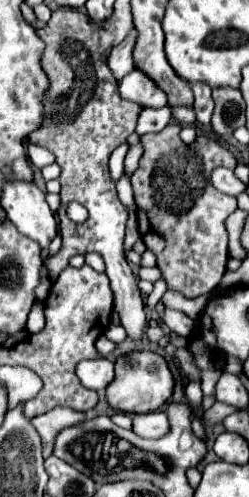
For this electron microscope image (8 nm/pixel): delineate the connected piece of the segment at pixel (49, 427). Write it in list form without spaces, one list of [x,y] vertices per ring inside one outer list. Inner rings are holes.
[[[54,408],[42,416],[36,416],[30,420],[30,424],[38,430],[40,440],[42,440],[42,456],[48,458],[52,454],[52,446],[54,446],[54,438],[58,434],[58,430],[66,428],[66,426],[74,426],[78,422],[82,422],[86,418],[86,414],[78,414],[74,410],[66,410],[66,408]]]

